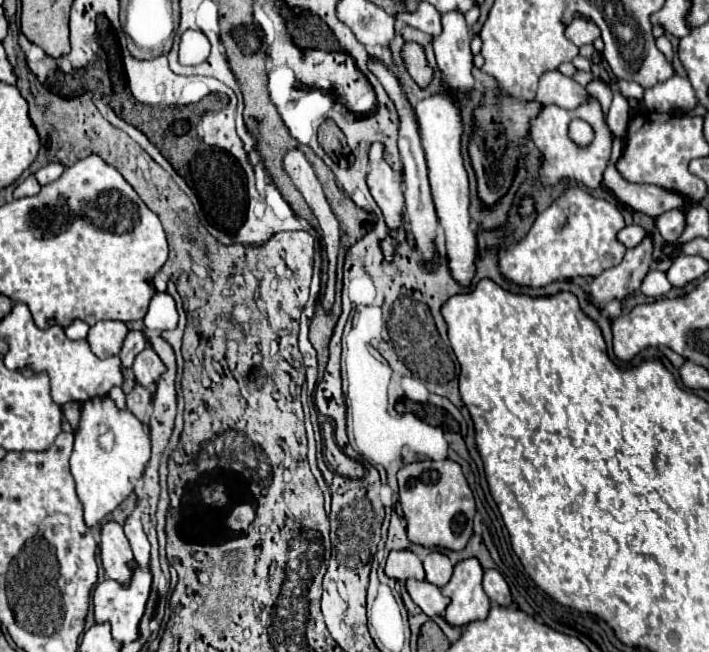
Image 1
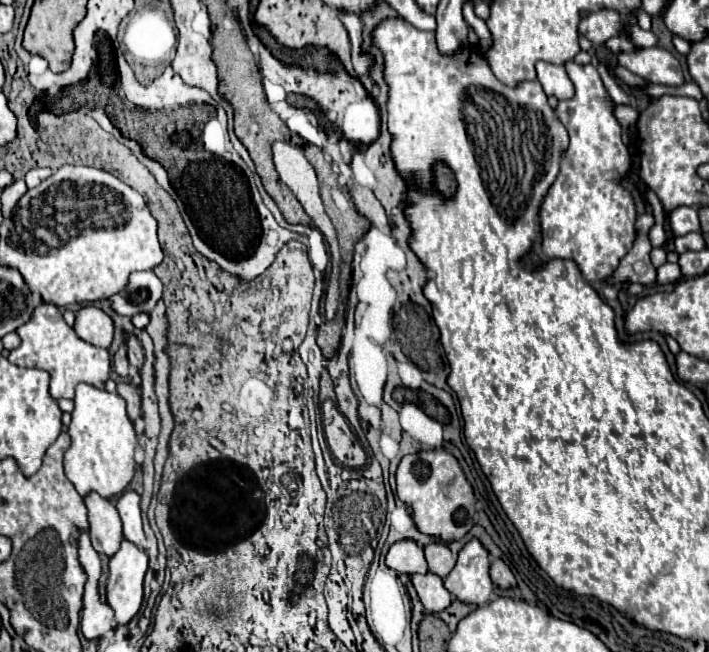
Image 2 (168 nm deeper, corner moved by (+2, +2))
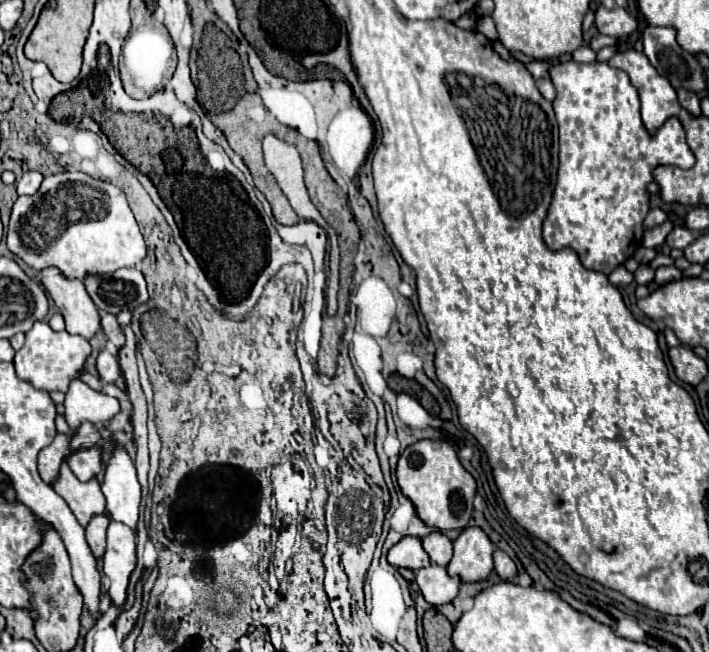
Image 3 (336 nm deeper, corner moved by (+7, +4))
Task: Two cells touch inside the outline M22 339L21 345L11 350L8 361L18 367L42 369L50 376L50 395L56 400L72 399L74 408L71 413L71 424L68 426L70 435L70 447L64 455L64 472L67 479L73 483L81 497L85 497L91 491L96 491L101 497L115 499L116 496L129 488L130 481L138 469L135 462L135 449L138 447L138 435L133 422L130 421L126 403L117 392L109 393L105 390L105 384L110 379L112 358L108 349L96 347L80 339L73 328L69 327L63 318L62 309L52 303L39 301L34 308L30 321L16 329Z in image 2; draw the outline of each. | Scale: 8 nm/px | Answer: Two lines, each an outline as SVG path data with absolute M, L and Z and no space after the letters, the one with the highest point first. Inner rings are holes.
M39 301L37 308L34 308L33 317L30 321L22 324L16 329L19 337L22 339L21 345L11 350L8 361L18 367L42 369L50 376L50 395L56 400L74 398L74 391L81 382L93 385L96 389L105 389L105 384L110 379L112 358L108 353L108 349L104 347L96 347L91 343L86 343L80 339L73 328L69 327L63 318L62 309L52 303Z
M79 383L74 391L74 408L68 426L70 447L64 455L64 472L81 497L96 491L101 497L115 499L129 488L138 469L135 449L138 435L130 421L126 403L117 392L96 389L93 385Z

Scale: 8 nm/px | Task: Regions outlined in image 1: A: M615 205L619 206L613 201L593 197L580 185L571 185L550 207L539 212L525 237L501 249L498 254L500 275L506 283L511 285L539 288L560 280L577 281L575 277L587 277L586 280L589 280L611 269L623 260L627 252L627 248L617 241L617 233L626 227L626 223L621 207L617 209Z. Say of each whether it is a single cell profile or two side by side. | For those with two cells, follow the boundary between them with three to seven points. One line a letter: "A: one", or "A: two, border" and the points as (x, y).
A: one

